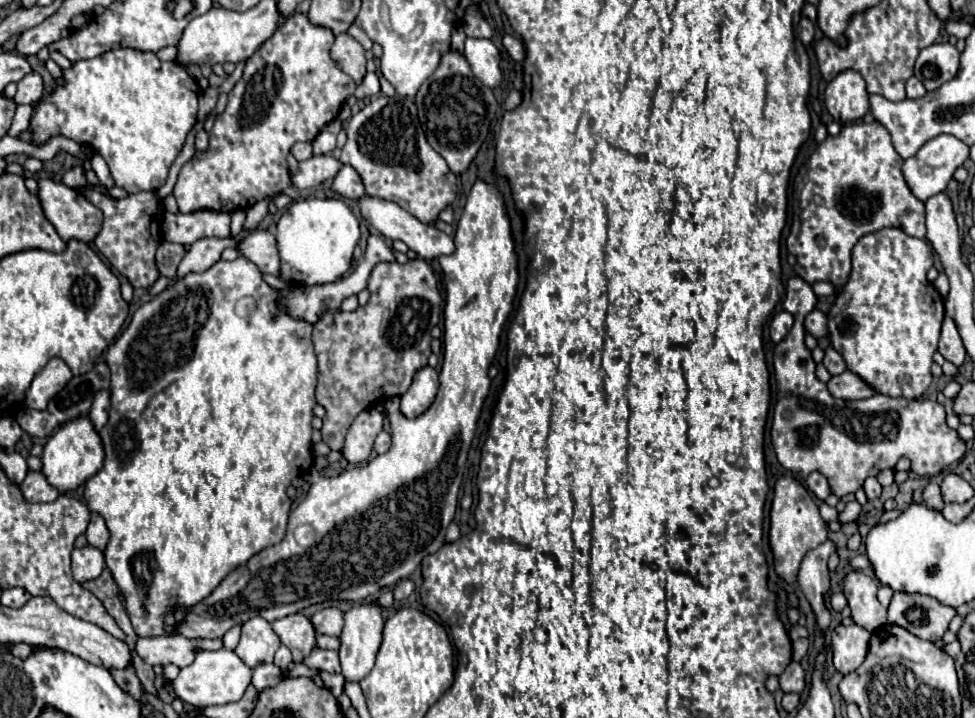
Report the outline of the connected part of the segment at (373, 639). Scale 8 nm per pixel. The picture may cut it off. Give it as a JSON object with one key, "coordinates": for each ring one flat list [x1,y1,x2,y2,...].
{"coordinates":[[378,603,368,605,356,605,344,613,344,626,340,634,340,663,342,663,342,675,346,681,360,681,372,671,376,651,382,643,382,631,384,631,384,619,382,619,382,607]]}

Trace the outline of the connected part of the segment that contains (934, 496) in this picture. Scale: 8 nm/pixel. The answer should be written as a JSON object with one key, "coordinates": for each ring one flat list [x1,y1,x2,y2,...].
{"coordinates":[[930,481,924,489,924,503,930,507,930,509,936,509,936,511,942,511,944,509,944,499,940,495,940,485,936,481]]}

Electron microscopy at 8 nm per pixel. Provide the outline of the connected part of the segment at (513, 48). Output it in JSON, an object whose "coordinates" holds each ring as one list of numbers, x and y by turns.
{"coordinates":[[505,34,502,40,503,46,510,55,510,57,516,61,520,62,525,58,525,47,523,42,513,35]]}

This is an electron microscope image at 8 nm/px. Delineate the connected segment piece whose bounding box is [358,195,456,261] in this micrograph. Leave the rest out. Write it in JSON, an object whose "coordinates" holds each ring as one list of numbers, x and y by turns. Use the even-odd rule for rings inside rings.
{"coordinates":[[362,197,358,201,360,205,360,211,364,215,364,219,370,221,372,227,376,227,386,239,400,239,404,241,412,251,416,251,422,259,426,261,432,261,432,259,438,259,440,255,452,255,452,251,456,249,454,247,454,239,450,235,446,235,444,231,436,229,434,225,426,225,426,223,420,223,416,217,408,215,402,207,398,207,396,203,390,203,390,201,382,201,382,199,376,199,376,197]]}

